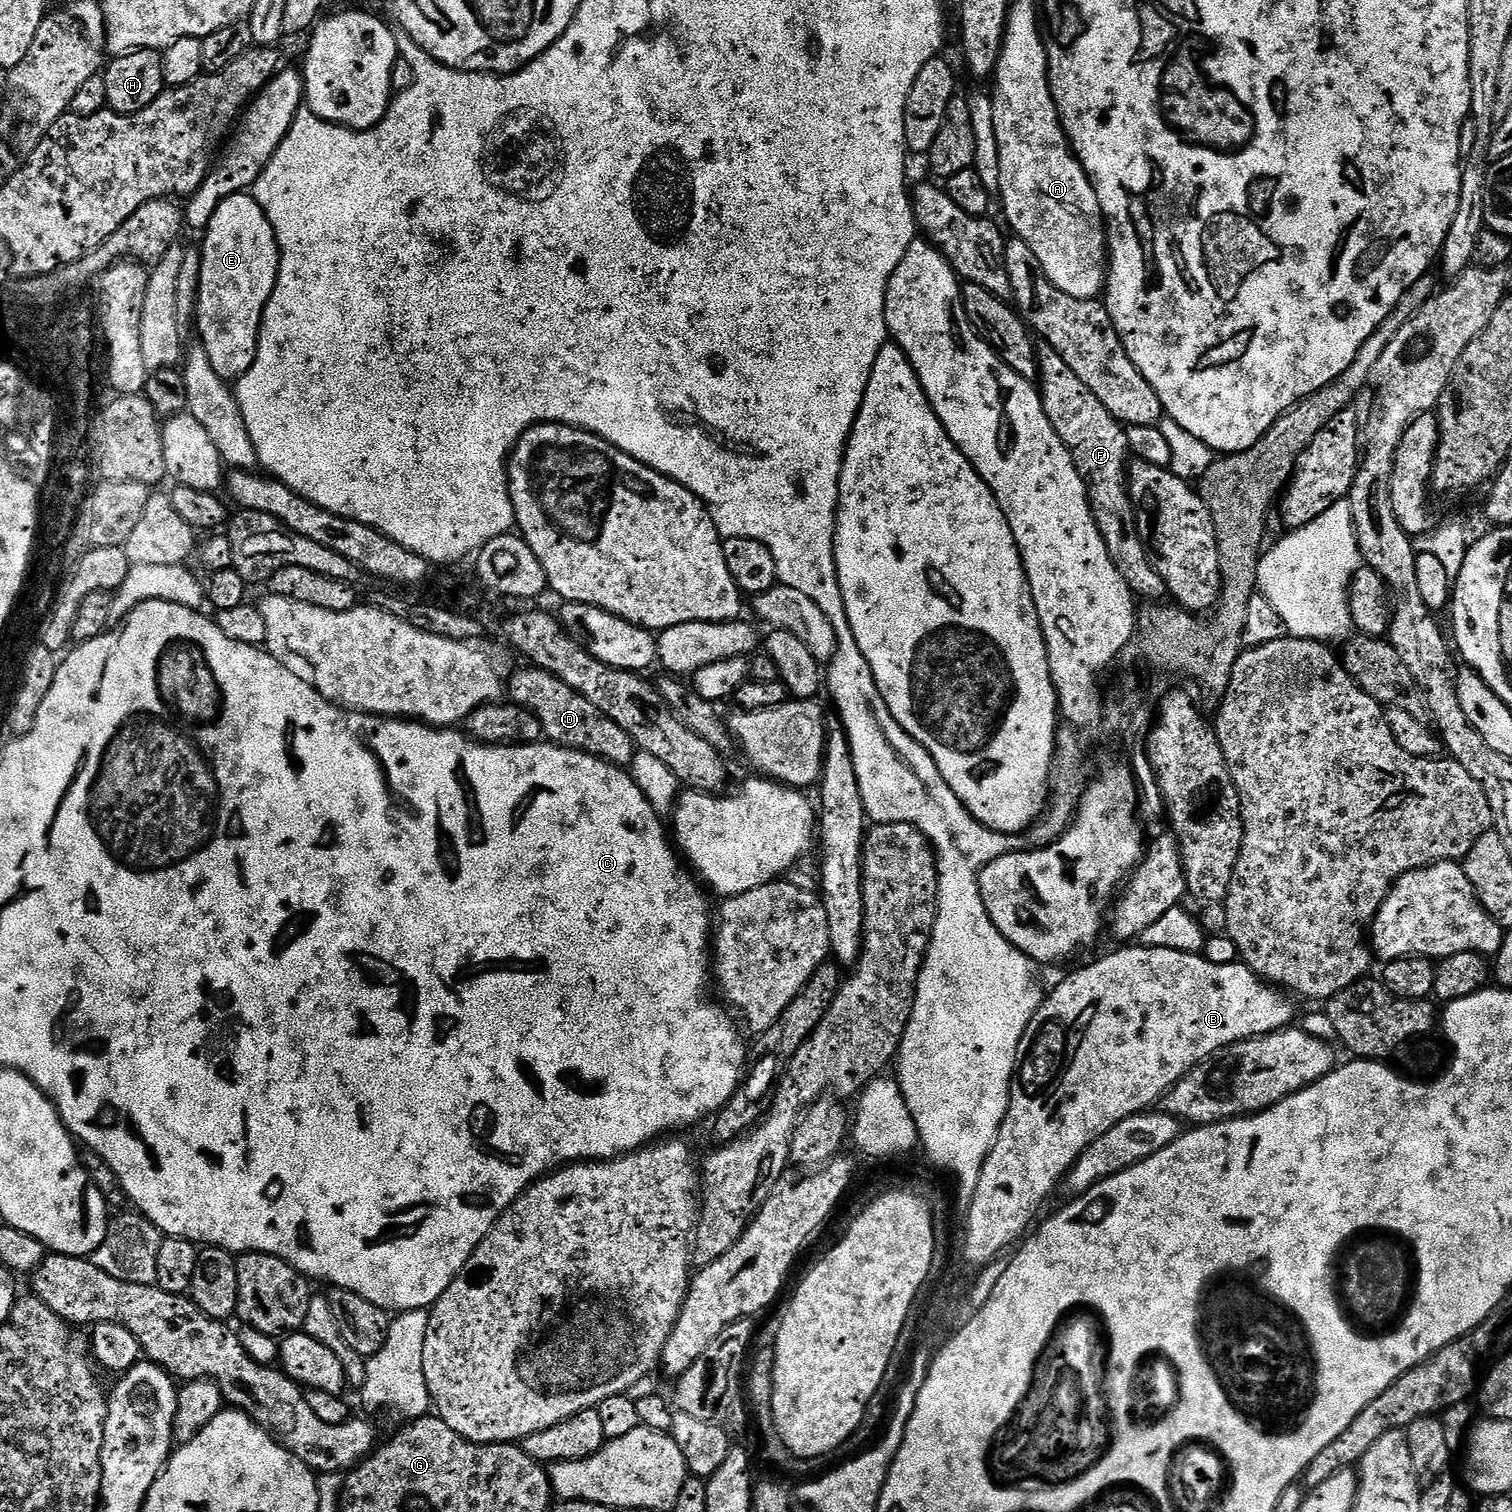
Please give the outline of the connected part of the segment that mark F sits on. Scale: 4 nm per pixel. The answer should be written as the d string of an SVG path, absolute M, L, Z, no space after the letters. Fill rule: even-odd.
M1041 343L1036 350L1038 365L1038 391L1040 401L1050 418L1050 426L1062 438L1066 450L1074 458L1074 466L1088 491L1088 505L1092 507L1092 517L1106 542L1106 550L1133 597L1144 602L1160 602L1168 596L1168 587L1150 566L1146 550L1136 529L1136 511L1128 493L1128 466L1130 451L1125 425L1115 420L1090 394L1090 386L1062 362L1062 358L1048 344Z

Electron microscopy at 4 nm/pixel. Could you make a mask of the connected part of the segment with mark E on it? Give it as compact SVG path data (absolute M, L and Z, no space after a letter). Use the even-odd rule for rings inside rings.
M251 194L231 196L230 198L223 200L214 210L214 218L210 218L207 228L205 228L202 233L202 239L204 239L204 249L202 249L200 255L198 255L198 261L201 264L201 282L199 299L196 301L194 328L195 331L200 331L198 340L199 343L203 344L206 354L210 358L210 366L214 366L214 371L224 380L235 382L248 373L250 366L254 366L254 358L256 357L256 351L258 350L262 314L264 313L266 302L274 290L276 279L278 278L278 270L280 269L280 247L276 245L276 235L270 226L270 222L266 218L266 214L262 210L262 206L258 206L256 197Z

